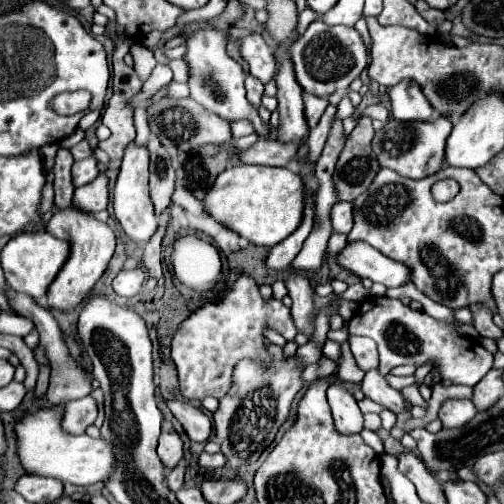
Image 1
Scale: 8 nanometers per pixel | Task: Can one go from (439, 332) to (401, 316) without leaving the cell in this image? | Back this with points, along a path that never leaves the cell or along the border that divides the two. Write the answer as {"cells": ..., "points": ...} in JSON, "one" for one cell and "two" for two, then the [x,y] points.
{"cells":"one","points":[[419,324]]}

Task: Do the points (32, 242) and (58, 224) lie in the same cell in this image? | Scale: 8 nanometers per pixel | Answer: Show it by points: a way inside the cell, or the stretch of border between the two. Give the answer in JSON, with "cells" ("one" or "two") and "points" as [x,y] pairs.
{"cells":"two","points":[[59,272],[65,261],[69,258],[70,245],[67,240],[59,239],[47,230],[47,223],[56,209]]}

